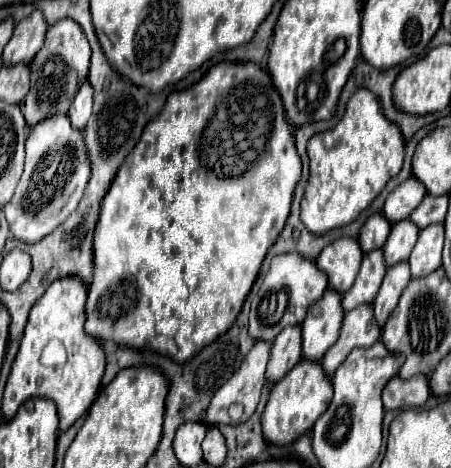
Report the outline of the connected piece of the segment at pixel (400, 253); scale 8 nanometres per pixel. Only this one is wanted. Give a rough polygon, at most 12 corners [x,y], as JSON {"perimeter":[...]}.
{"perimeter":[[411,219],[391,225],[383,245],[387,267],[409,259],[419,227]]}

